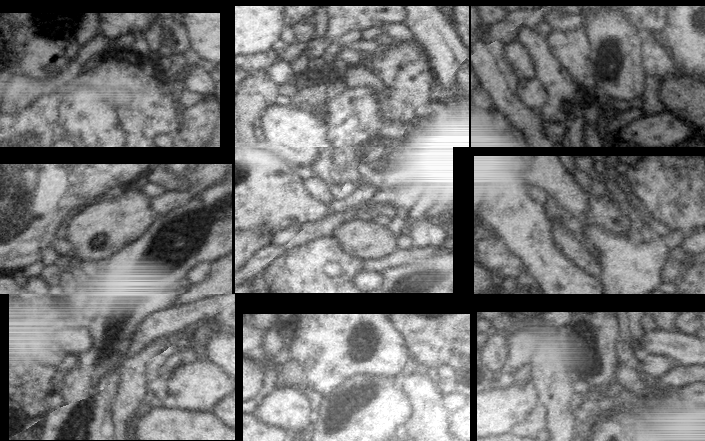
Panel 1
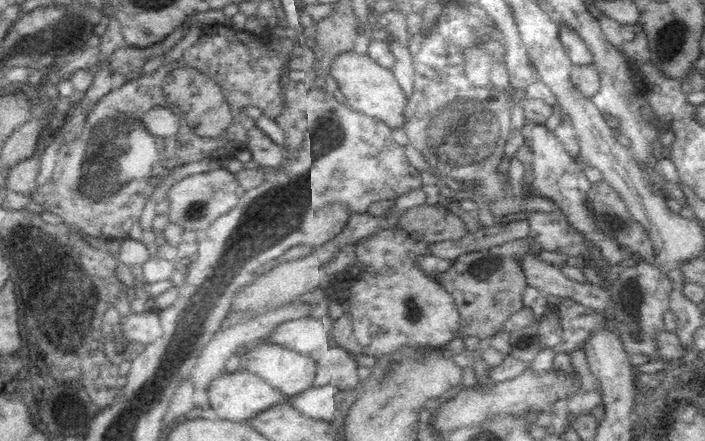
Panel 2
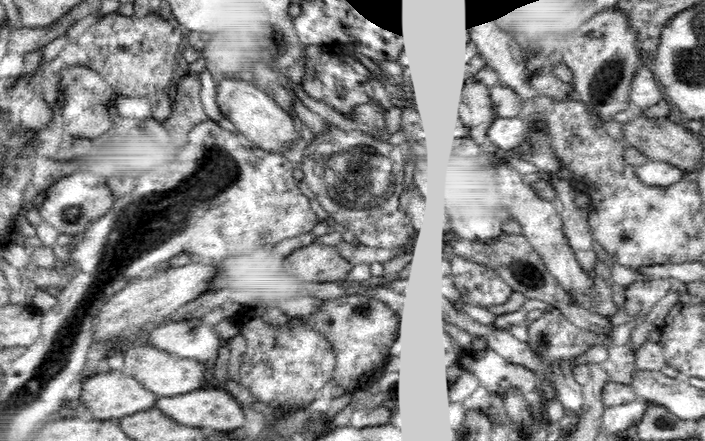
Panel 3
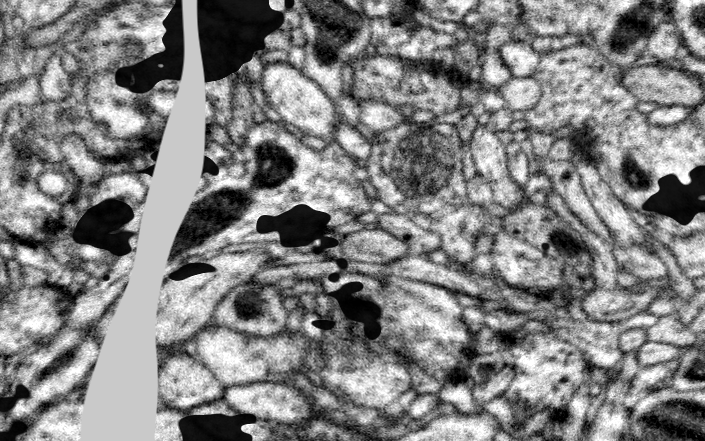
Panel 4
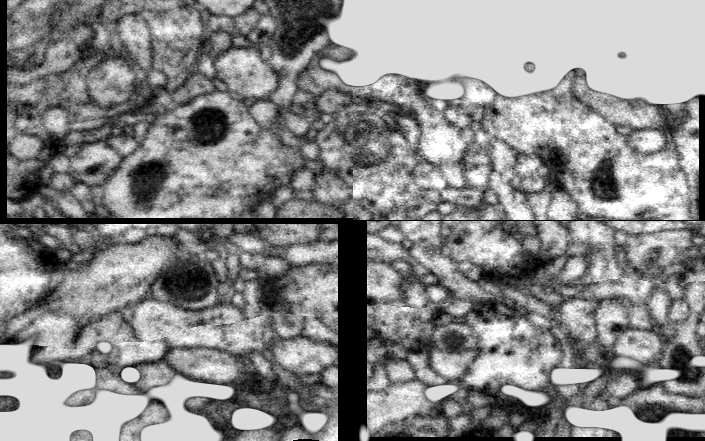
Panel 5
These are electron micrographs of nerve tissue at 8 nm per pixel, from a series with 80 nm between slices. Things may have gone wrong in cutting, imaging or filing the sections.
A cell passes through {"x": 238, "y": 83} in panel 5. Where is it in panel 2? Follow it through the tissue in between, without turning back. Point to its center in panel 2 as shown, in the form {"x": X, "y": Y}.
{"x": 373, "y": 91}

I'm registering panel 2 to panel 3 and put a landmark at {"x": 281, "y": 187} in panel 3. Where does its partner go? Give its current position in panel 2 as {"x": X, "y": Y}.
{"x": 382, "y": 146}

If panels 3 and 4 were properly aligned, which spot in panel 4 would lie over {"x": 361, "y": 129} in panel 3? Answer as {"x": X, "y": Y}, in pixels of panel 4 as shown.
{"x": 420, "y": 108}

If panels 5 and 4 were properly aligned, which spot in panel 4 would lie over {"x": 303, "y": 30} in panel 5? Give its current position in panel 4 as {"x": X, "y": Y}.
{"x": 335, "y": 38}

